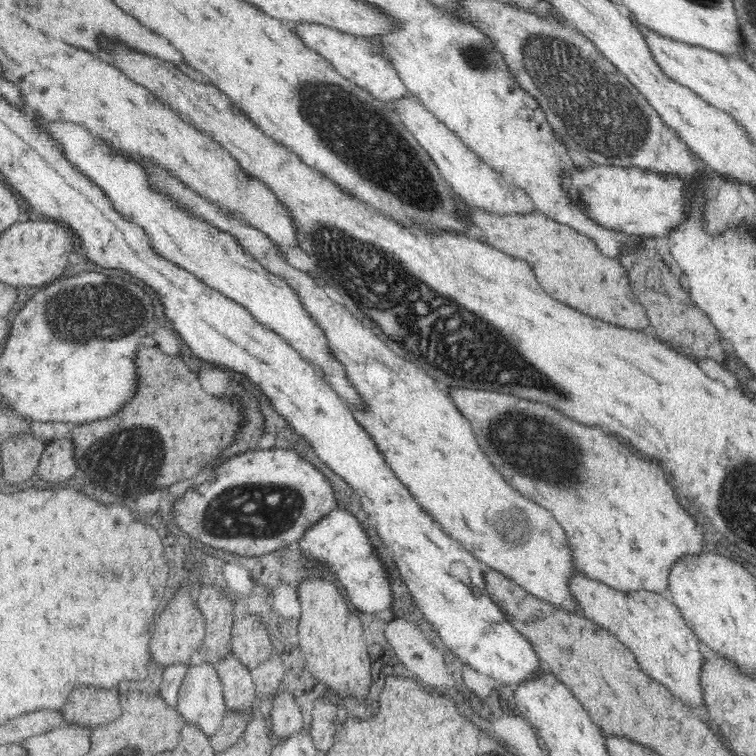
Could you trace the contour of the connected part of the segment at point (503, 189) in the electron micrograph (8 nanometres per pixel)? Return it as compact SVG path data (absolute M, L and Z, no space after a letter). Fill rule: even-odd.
M408 92L405 97L396 99L392 107L399 114L400 122L430 155L445 182L468 206L500 215L530 214L536 210L526 191L514 181L502 176L502 173L494 171L490 165L470 151L460 137L426 109L418 97Z

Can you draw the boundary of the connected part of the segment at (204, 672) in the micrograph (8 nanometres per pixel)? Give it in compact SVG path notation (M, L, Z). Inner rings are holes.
M206 662L190 665L179 689L175 709L186 724L195 724L208 737L216 733L227 708L215 667Z

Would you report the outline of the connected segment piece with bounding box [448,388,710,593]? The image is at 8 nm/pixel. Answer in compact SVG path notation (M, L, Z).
M448 388L448 392L450 392L452 401L454 401L458 411L462 412L464 418L470 421L478 444L482 446L484 454L490 458L494 468L506 480L510 480L510 486L513 486L518 492L533 500L536 504L543 506L559 522L559 525L564 529L565 537L568 539L568 545L571 548L571 561L575 564L575 568L579 572L586 574L588 578L606 583L606 585L624 592L638 589L655 593L658 593L660 590L665 592L668 586L670 569L678 559L681 559L684 555L700 554L705 549L710 548L702 533L696 531L694 518L688 512L684 512L682 506L676 502L674 492L668 486L668 480L666 480L666 474L662 472L662 468L658 468L656 464L650 464L650 462L638 458L626 446L622 446L616 438L604 434L600 428L596 428L596 426L592 426L592 428L590 426L582 426L582 424L566 418L558 410L552 409L552 407L542 402L533 402L511 394L467 388Z

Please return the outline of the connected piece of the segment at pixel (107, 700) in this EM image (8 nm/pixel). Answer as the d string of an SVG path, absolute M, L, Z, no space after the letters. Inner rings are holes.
M75 686L62 706L62 718L68 724L82 724L88 728L112 722L120 713L120 698L116 688L106 690Z

